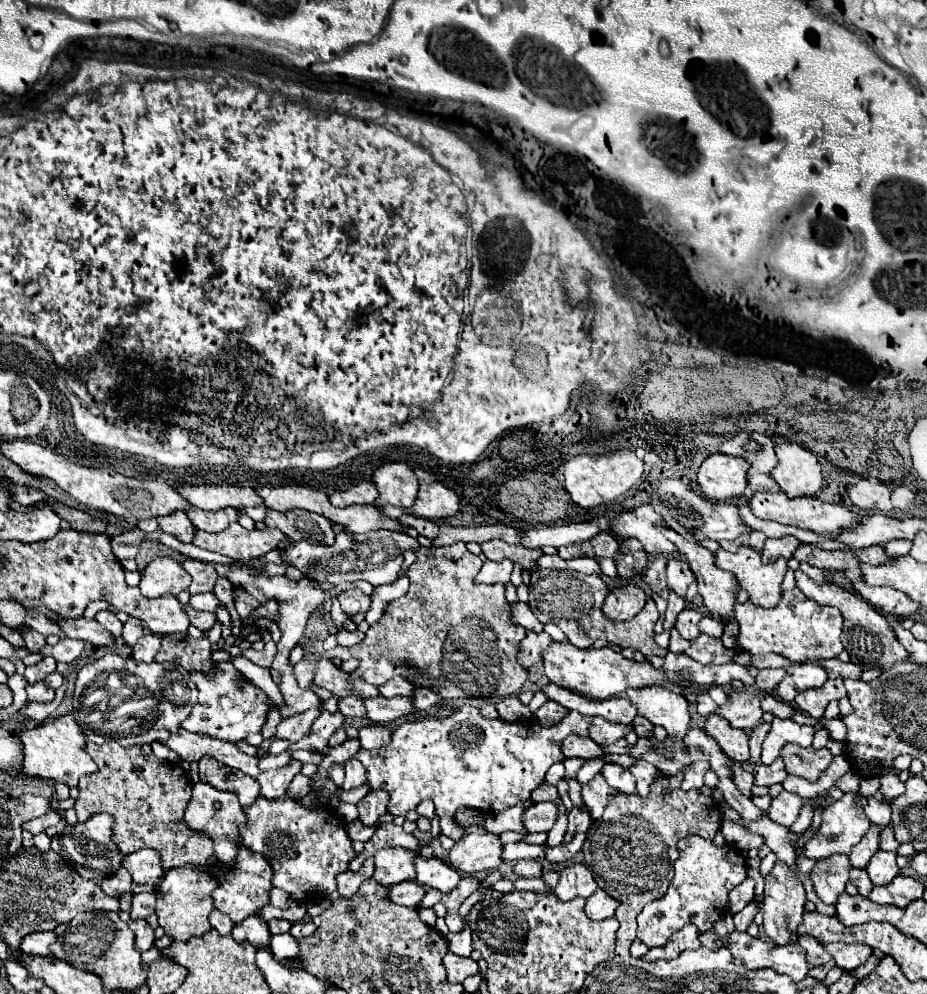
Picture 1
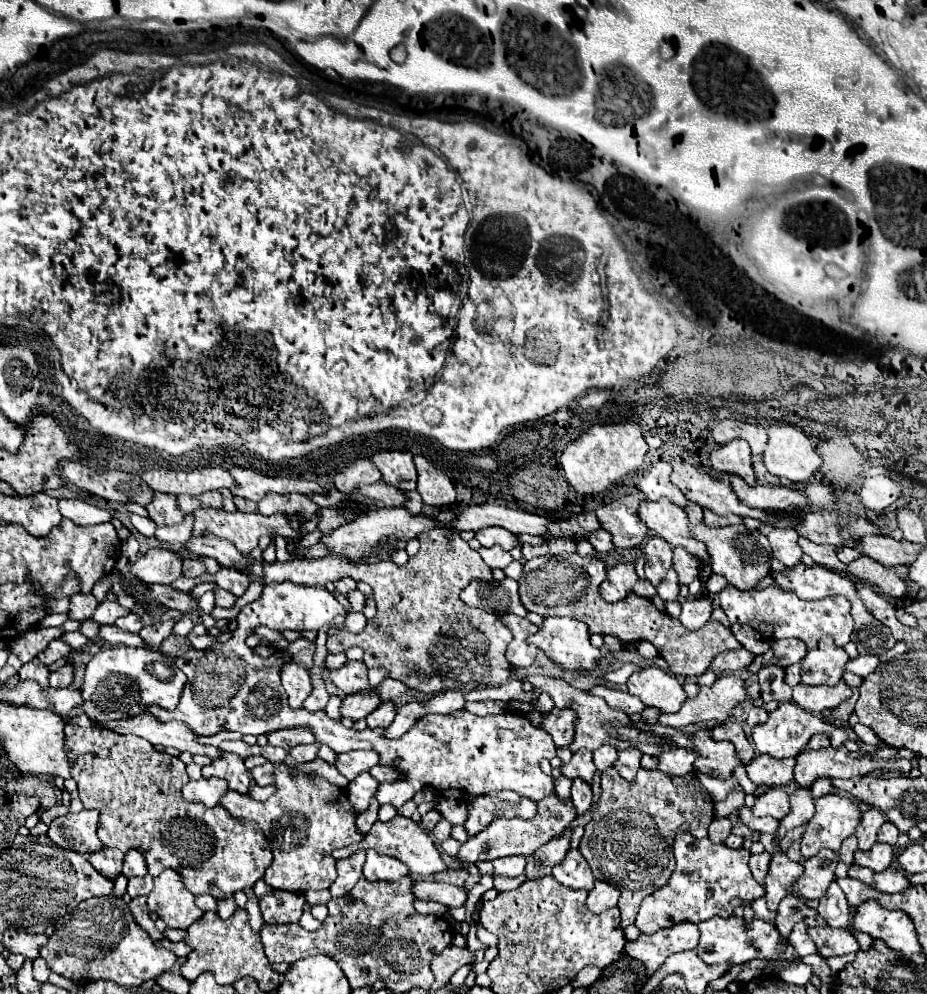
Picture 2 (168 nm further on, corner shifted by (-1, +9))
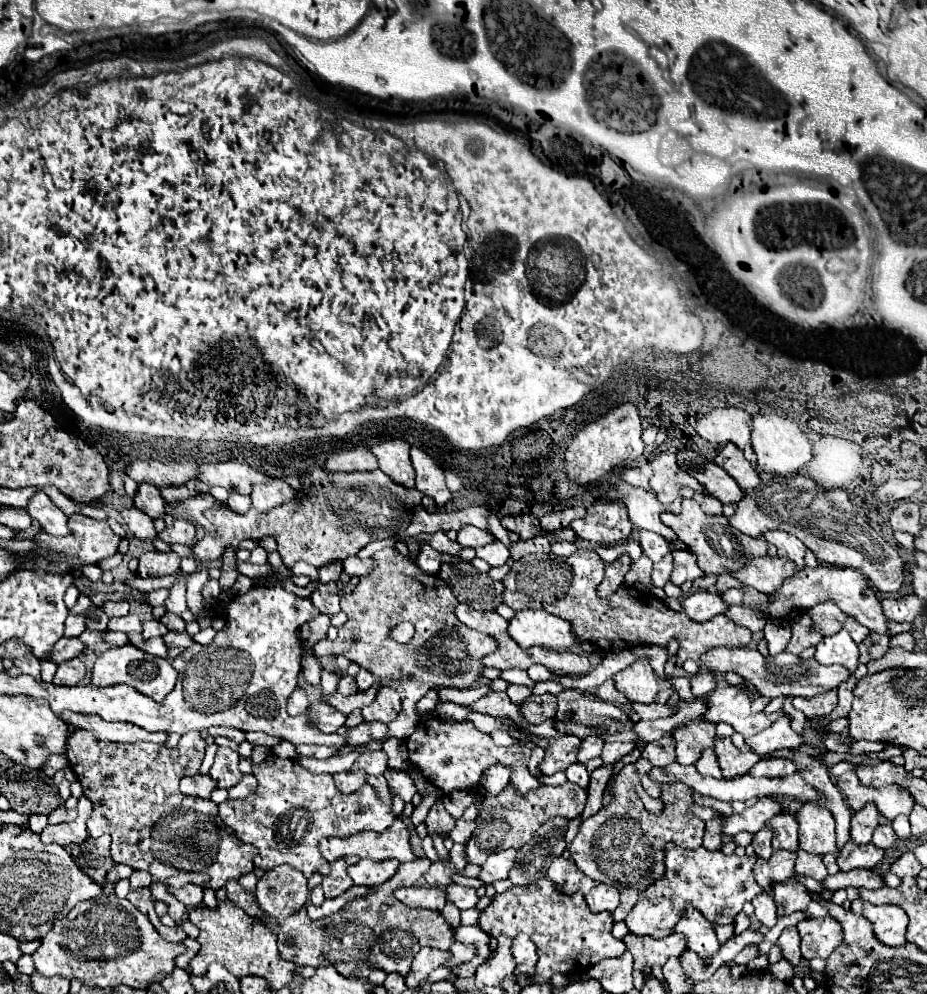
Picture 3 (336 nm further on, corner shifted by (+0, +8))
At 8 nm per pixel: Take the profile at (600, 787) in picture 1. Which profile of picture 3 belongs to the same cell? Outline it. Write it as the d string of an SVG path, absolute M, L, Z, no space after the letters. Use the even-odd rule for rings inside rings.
M562 734L554 740L548 738L548 748L544 752L544 760L538 764L538 770L544 776L552 776L558 770L566 770L566 766L576 762L576 750L580 746L580 738Z

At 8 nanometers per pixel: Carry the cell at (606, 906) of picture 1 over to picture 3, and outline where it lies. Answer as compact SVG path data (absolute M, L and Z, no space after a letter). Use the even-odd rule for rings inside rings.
M596 884L590 894L586 896L586 904L592 912L614 912L618 906L618 890L614 886L606 886L606 884Z

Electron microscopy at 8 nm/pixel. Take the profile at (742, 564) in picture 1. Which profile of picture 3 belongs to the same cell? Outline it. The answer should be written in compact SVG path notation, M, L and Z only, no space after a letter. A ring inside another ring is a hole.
M684 500L682 510L678 514L674 512L662 512L660 520L670 526L676 536L688 546L688 552L696 556L698 566L706 574L722 574L722 572L734 572L738 566L746 564L748 556L762 556L766 554L766 540L764 538L752 538L728 524L724 516L708 516L700 510L696 500Z

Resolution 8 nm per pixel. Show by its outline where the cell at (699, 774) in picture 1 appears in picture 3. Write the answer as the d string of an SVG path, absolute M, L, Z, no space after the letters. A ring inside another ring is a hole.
M662 736L656 742L650 742L642 748L642 758L650 760L652 766L668 766L670 762L676 762L676 746L672 736Z

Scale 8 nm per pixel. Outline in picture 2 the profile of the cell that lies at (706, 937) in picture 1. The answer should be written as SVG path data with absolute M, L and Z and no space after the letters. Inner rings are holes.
M731 915L729 919L711 917L699 923L699 931L701 931L701 939L697 945L697 955L701 957L701 961L709 965L713 963L741 965L751 959L777 959L787 945L787 941L781 937L777 927L761 919L741 919L735 915Z

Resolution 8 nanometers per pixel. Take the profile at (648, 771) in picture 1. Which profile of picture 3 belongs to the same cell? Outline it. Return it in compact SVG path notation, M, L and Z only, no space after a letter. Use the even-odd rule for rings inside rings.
M604 742L604 748L602 748L602 754L600 758L604 760L604 764L614 764L618 762L622 756L630 754L634 750L634 744L632 742Z

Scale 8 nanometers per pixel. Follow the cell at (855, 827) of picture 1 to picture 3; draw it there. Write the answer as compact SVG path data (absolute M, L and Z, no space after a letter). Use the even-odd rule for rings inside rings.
M804 804L796 812L798 822L798 836L800 846L808 854L836 854L836 832L834 832L834 818L832 812L818 804Z

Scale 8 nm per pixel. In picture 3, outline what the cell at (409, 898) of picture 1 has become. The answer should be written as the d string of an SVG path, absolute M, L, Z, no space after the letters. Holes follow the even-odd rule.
M450 884L446 888L448 898L460 908L460 910L468 910L468 908L476 908L478 904L478 894L474 888L470 886L458 886L458 884Z

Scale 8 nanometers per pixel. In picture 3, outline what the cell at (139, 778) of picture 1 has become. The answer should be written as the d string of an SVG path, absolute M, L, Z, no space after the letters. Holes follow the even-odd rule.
M76 728L66 742L66 748L70 768L74 770L76 780L82 784L84 796L94 804L88 818L88 834L90 838L98 838L102 834L112 836L112 860L116 864L126 864L134 870L148 870L152 882L162 882L174 888L196 884L212 890L218 890L228 880L238 880L244 872L254 870L252 860L258 850L238 842L238 838L226 830L226 824L218 818L218 806L206 806L206 800L202 806L194 806L194 798L188 798L178 790L182 776L196 774L204 758L206 742L200 732L186 732L176 748L166 748L164 744L102 742L88 730Z

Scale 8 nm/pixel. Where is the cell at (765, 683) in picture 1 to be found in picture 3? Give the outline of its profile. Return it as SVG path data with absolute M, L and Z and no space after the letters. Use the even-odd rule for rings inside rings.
M804 610L790 614L788 620L792 626L792 640L788 642L786 652L792 652L798 656L802 650L816 646L822 640L822 634L818 634L818 630L812 628L812 624L810 624L812 620L808 618L808 614L804 614Z

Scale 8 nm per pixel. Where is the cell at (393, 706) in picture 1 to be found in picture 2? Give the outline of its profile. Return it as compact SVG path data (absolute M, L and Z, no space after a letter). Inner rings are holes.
M365 689L365 691L359 691L359 693L347 695L341 703L341 713L343 713L343 717L349 717L353 721L365 719L379 703L381 703L381 697L375 695L369 689Z

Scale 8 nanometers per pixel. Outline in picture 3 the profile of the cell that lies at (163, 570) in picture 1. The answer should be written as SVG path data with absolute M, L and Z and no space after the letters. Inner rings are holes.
M146 552L138 558L138 576L156 578L176 574L180 568L180 556L176 552Z

